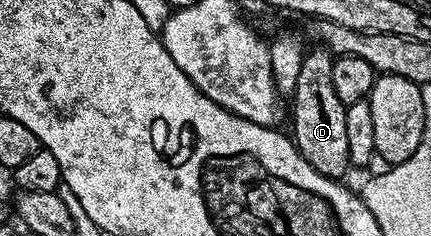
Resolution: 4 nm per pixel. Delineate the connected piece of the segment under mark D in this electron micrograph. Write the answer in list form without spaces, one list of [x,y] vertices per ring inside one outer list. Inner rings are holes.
[[[313,47],[305,54],[299,67],[299,79],[291,98],[293,104],[293,129],[291,136],[297,150],[319,171],[334,179],[344,178],[344,173],[351,169],[347,155],[347,119],[345,106],[335,95],[335,83],[331,83],[331,67],[334,54],[324,47]]]

